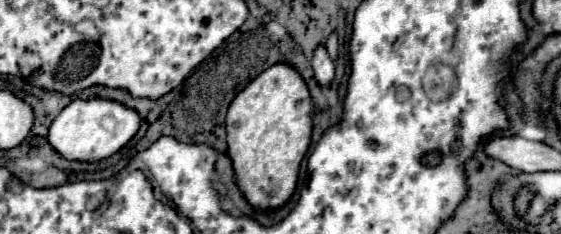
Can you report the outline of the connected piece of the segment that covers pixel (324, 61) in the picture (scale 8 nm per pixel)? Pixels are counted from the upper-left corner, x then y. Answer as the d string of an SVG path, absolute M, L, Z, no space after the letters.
M318 45L318 49L314 51L312 69L314 69L314 77L318 79L320 85L330 85L330 81L334 79L334 63L324 45Z

